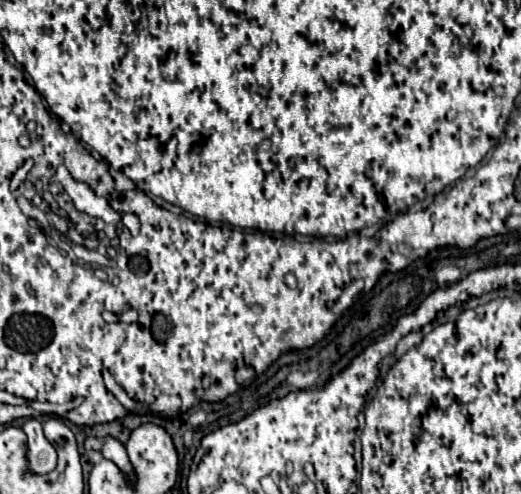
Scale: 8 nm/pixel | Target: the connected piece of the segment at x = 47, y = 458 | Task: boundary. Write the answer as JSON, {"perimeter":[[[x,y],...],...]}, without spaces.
{"perimeter":[[[28,419],[22,429],[28,435],[28,473],[44,475],[54,470],[57,465],[57,452],[44,437],[40,421]]]}

